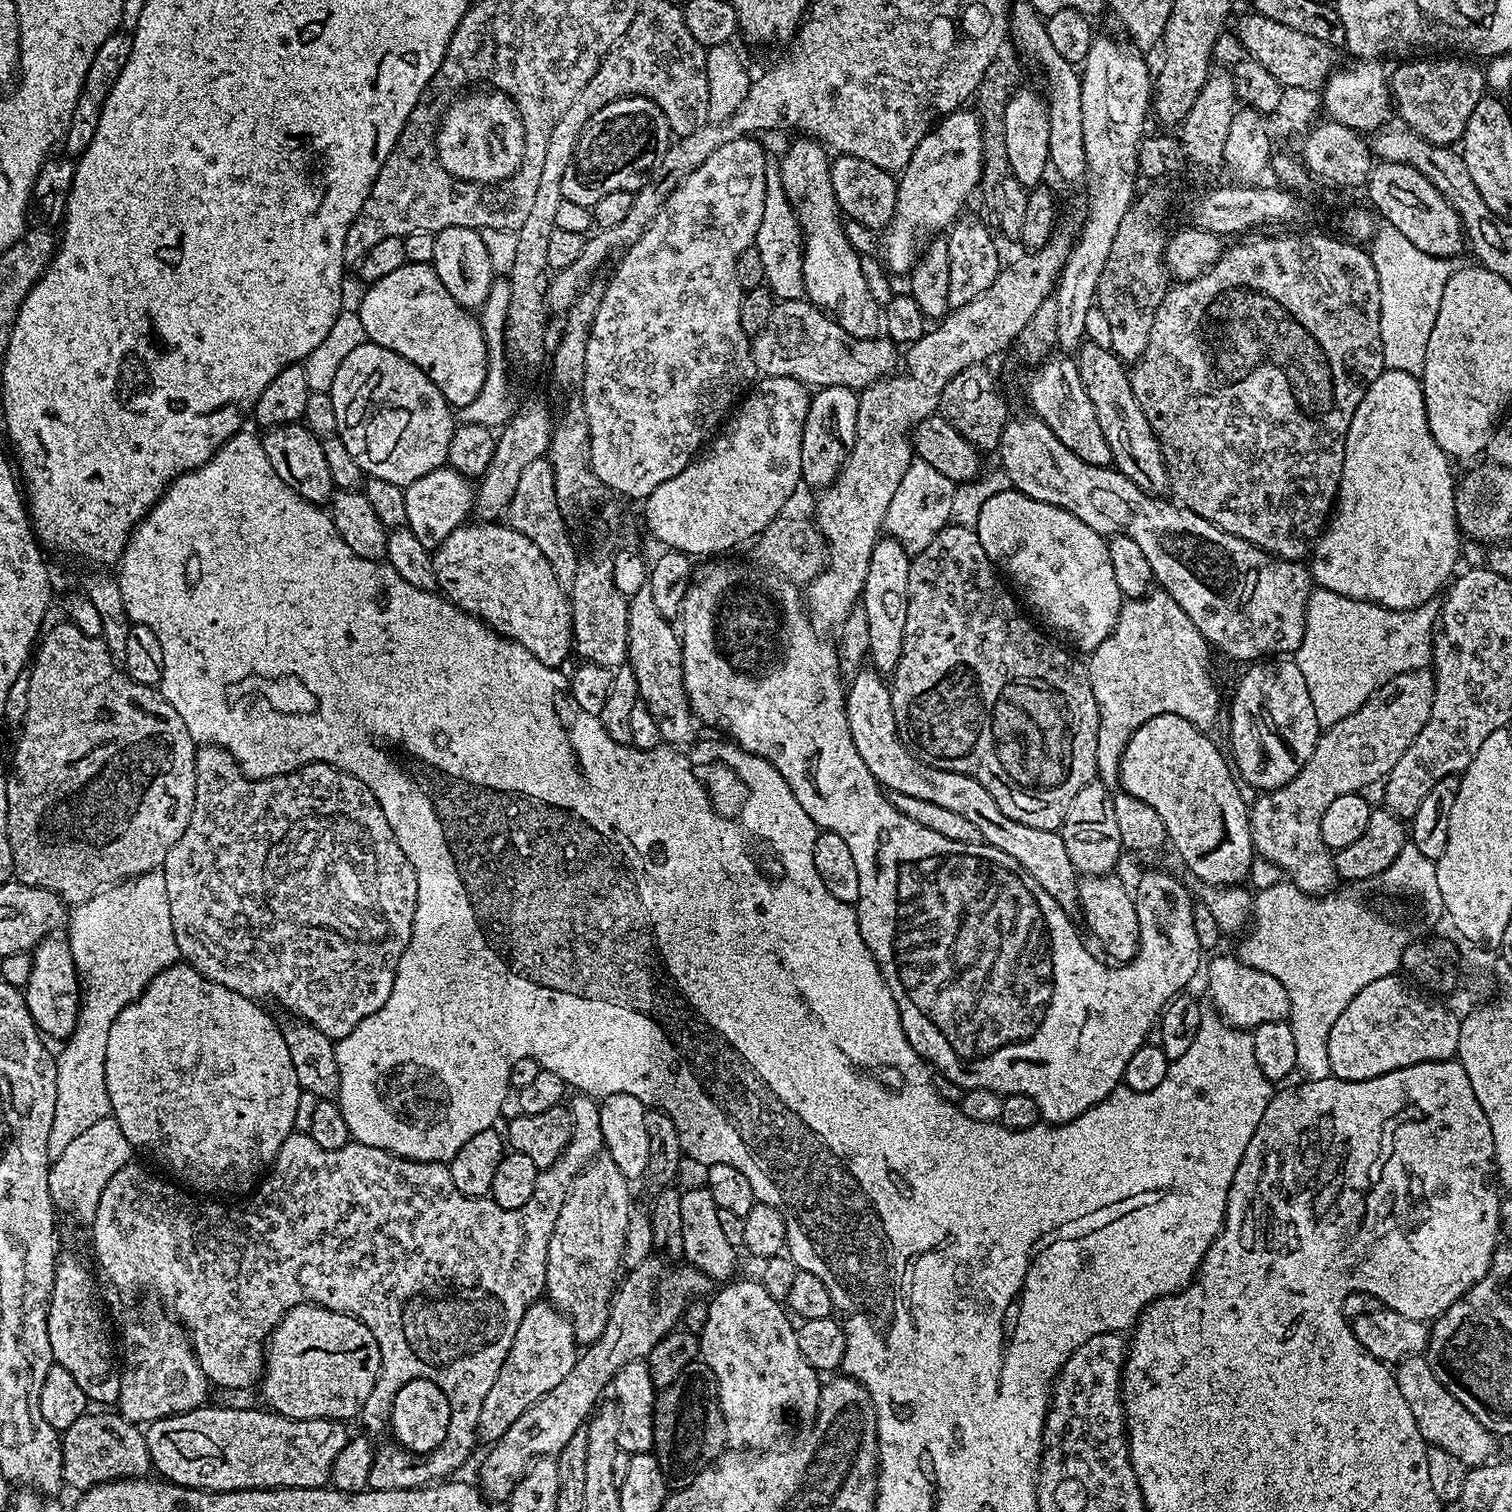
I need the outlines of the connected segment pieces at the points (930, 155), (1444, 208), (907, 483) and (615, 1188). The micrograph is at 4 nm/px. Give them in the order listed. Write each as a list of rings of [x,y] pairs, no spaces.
[[[968,111],[947,113],[918,142],[910,162],[899,173],[896,216],[882,232],[882,260],[889,273],[911,273],[929,241],[951,229],[968,195],[977,191],[982,174],[982,126],[979,115]]]
[[[1398,162],[1377,163],[1371,174],[1368,176],[1366,185],[1368,200],[1373,204],[1371,207],[1384,215],[1383,219],[1394,230],[1410,238],[1418,250],[1422,250],[1431,256],[1443,256],[1453,258],[1460,251],[1465,251],[1466,237],[1464,235],[1464,223],[1460,221],[1459,214],[1454,210],[1454,206],[1443,196],[1414,166],[1406,166]]]
[[[919,458],[913,459],[912,465],[902,477],[898,491],[890,501],[890,510],[886,510],[883,531],[891,539],[896,540],[908,553],[915,554],[926,550],[930,542],[943,528],[947,528],[952,515],[950,510],[954,503],[954,490],[956,485],[946,474],[938,474],[930,462],[922,462]]]
[[[607,1154],[597,1156],[574,1178],[566,1202],[562,1202],[558,1222],[554,1222],[554,1234],[550,1234],[546,1296],[571,1322],[580,1346],[592,1344],[606,1330],[606,1318],[621,1275],[627,1224],[634,1211],[628,1188],[629,1180],[612,1159]]]

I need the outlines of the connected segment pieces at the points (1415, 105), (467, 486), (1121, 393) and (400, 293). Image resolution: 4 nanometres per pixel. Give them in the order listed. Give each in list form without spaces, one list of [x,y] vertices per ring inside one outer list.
[[[1471,59],[1468,60],[1416,60],[1413,64],[1400,64],[1390,72],[1390,96],[1394,108],[1400,111],[1403,127],[1418,133],[1422,139],[1431,144],[1452,146],[1459,141],[1466,130],[1466,122],[1474,106],[1485,95],[1485,69]]]
[[[447,466],[418,478],[418,482],[407,485],[403,491],[406,527],[422,542],[422,546],[429,550],[434,550],[439,544],[446,542],[446,538],[450,538],[450,534],[454,534],[454,530],[465,523],[474,512],[473,481]]]
[[[1088,342],[1078,353],[1076,368],[1080,371],[1082,386],[1094,406],[1094,414],[1098,414],[1102,434],[1106,434],[1106,442],[1110,442],[1112,464],[1116,471],[1130,478],[1130,482],[1134,482],[1134,486],[1138,486],[1146,494],[1163,497],[1170,488],[1168,467],[1164,464],[1164,455],[1158,438],[1146,414],[1142,414],[1138,398],[1134,398],[1132,378],[1125,361],[1111,348],[1103,348]]]
[[[405,262],[394,274],[386,274],[380,280],[369,283],[360,300],[358,311],[362,318],[365,337],[378,346],[386,346],[386,350],[394,350],[402,354],[414,366],[418,366],[442,390],[449,404],[459,405],[460,400],[460,315],[462,309],[454,298],[450,298],[450,290],[442,286],[438,274],[431,264],[410,264]]]

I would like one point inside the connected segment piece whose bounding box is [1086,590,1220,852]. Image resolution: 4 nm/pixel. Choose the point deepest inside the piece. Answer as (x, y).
(1155, 661)

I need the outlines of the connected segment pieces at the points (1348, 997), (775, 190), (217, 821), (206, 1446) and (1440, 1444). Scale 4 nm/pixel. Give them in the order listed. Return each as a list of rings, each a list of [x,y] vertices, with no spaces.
[[[1421,670],[1419,672],[1407,672],[1406,674],[1398,674],[1392,680],[1388,680],[1378,691],[1364,703],[1354,714],[1350,714],[1337,724],[1329,724],[1321,731],[1320,741],[1314,746],[1314,754],[1310,754],[1310,762],[1306,762],[1306,766],[1302,766],[1302,770],[1298,770],[1298,774],[1294,778],[1290,778],[1290,782],[1286,782],[1286,786],[1274,788],[1265,791],[1253,803],[1250,808],[1251,815],[1250,830],[1252,831],[1252,847],[1255,855],[1260,856],[1264,860],[1269,860],[1276,868],[1281,868],[1290,879],[1296,884],[1272,884],[1269,888],[1264,888],[1259,893],[1255,893],[1252,902],[1252,914],[1250,917],[1250,927],[1247,929],[1244,941],[1240,944],[1240,952],[1238,951],[1238,959],[1244,964],[1249,964],[1252,968],[1262,970],[1266,974],[1274,974],[1274,978],[1278,978],[1278,982],[1282,982],[1282,986],[1286,986],[1286,990],[1296,998],[1301,996],[1304,1000],[1316,1000],[1316,1072],[1315,1079],[1321,1080],[1332,1075],[1330,1070],[1330,1058],[1328,1057],[1328,1043],[1330,1042],[1330,1030],[1334,1026],[1334,1022],[1338,1022],[1342,1010],[1346,1010],[1346,1006],[1350,1006],[1350,1002],[1354,1002],[1354,994],[1366,990],[1366,986],[1370,986],[1370,982],[1378,982],[1378,978],[1386,978],[1387,976],[1395,976],[1401,971],[1404,962],[1404,952],[1408,949],[1410,937],[1404,928],[1399,928],[1396,924],[1387,924],[1382,917],[1370,909],[1364,908],[1364,904],[1360,900],[1355,900],[1352,896],[1328,896],[1325,900],[1315,900],[1312,896],[1307,896],[1304,892],[1328,892],[1335,884],[1338,884],[1336,875],[1336,862],[1333,853],[1322,842],[1322,814],[1326,814],[1326,806],[1330,806],[1330,802],[1334,802],[1334,798],[1338,798],[1342,794],[1350,794],[1351,792],[1363,793],[1364,788],[1368,788],[1371,784],[1379,785],[1389,774],[1390,770],[1394,770],[1394,765],[1398,763],[1398,758],[1402,758],[1402,754],[1406,754],[1406,750],[1410,746],[1410,742],[1414,742],[1414,738],[1418,738],[1418,734],[1422,730],[1422,726],[1426,726],[1426,722],[1430,718],[1430,710],[1434,706],[1434,690],[1436,689],[1436,678],[1431,671]]]
[[[772,150],[765,153],[766,158],[766,197],[763,202],[762,219],[758,226],[756,243],[754,247],[759,251],[762,258],[764,279],[773,295],[779,300],[799,300],[805,295],[804,275],[803,275],[803,232],[797,222],[795,207],[786,198],[784,187],[782,186],[781,164],[779,153]]]
[[[217,744],[197,747],[194,774],[194,810],[190,810],[190,822],[186,822],[182,838],[174,842],[162,865],[179,959],[210,982],[218,982],[257,1002],[273,1000],[286,1011],[293,1012],[290,1013],[293,1017],[311,1023],[333,1042],[342,1039],[354,1030],[358,1022],[362,1022],[362,1018],[370,1018],[370,1014],[386,1006],[386,998],[390,998],[390,990],[394,990],[398,962],[412,937],[414,910],[418,902],[418,878],[414,866],[410,866],[410,858],[402,854],[402,846],[398,846],[398,838],[394,838],[394,830],[390,830],[390,822],[386,822],[378,798],[374,798],[358,778],[333,764],[301,764],[293,772],[281,776],[250,780],[228,749],[219,748]]]
[[[201,1406],[189,1412],[180,1412],[177,1416],[167,1416],[161,1420],[154,1420],[143,1429],[152,1468],[156,1472],[157,1470],[160,1471],[157,1473],[169,1484],[181,1484],[187,1488],[200,1488],[203,1492],[237,1492],[238,1490],[270,1490],[271,1488],[322,1488],[329,1483],[334,1460],[350,1439],[349,1425],[338,1420],[323,1420],[322,1418],[295,1420],[294,1418],[279,1416],[278,1413],[265,1410],[260,1406],[246,1410],[228,1409],[221,1406],[208,1407]]]
[[[1423,1355],[1407,1356],[1395,1365],[1394,1375],[1398,1382],[1398,1390],[1402,1390],[1402,1398],[1406,1398],[1406,1406],[1410,1406],[1410,1414],[1414,1414],[1414,1422],[1418,1422],[1418,1430],[1425,1444],[1433,1448],[1446,1450],[1446,1454],[1454,1454],[1458,1462],[1469,1466],[1489,1463],[1492,1452],[1493,1433],[1489,1432],[1434,1374]]]

